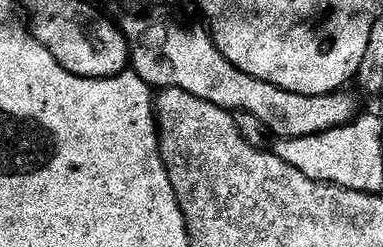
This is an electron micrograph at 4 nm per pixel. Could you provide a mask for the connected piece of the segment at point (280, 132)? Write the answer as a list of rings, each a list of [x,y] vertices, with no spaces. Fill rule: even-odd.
[[[160,21],[152,25],[141,35],[130,49],[130,69],[138,74],[153,90],[181,89],[190,95],[198,95],[198,99],[206,99],[206,103],[214,103],[218,107],[235,112],[250,112],[257,119],[262,119],[272,135],[280,139],[289,137],[305,137],[318,135],[322,131],[337,129],[350,125],[356,120],[356,97],[349,91],[337,91],[326,95],[298,95],[294,91],[282,91],[282,87],[274,87],[274,83],[262,83],[262,79],[254,79],[246,75],[246,71],[238,71],[222,51],[218,51],[216,42],[207,28],[191,29],[188,25],[179,25],[176,21]]]

